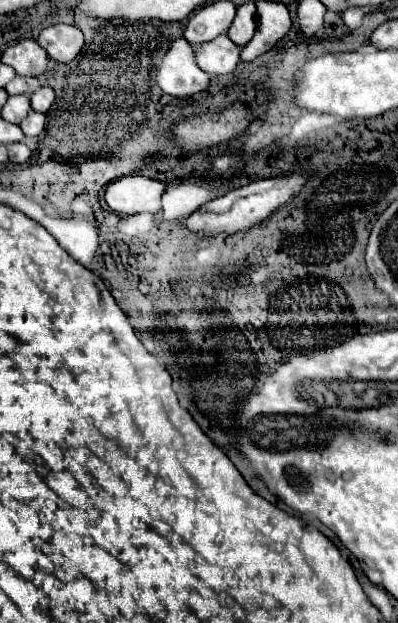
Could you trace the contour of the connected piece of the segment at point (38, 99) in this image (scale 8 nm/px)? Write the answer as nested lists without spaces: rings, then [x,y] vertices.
[[[39,87],[33,95],[31,95],[31,107],[35,111],[41,111],[41,113],[47,113],[49,107],[53,105],[55,101],[55,93],[51,87]]]

